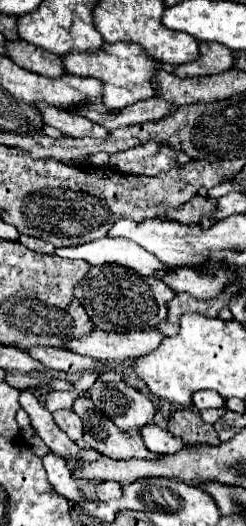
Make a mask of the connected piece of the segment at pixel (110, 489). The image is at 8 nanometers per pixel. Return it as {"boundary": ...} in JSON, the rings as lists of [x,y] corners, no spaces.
{"boundary":[[[101,482],[97,484],[97,500],[111,500],[111,498],[121,498],[121,484],[117,482]]]}

